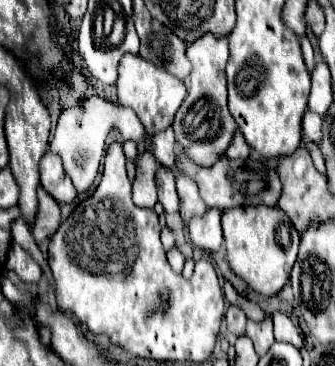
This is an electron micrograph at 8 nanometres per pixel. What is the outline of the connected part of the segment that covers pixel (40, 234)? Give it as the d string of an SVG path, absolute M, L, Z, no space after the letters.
M39 188L39 220L35 220L35 228L31 228L31 234L39 242L49 242L51 236L59 230L63 222L61 206L51 194L47 194L43 188Z

